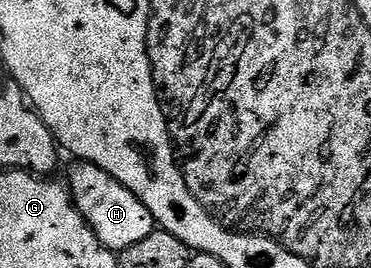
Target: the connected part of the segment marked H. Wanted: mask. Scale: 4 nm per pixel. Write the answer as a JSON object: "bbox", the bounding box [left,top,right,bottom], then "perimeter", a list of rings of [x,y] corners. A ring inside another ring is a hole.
{"bbox":[68,161,156,251],"perimeter":[[[78,161],[70,169],[70,181],[68,180],[68,192],[74,200],[74,206],[80,211],[80,215],[92,227],[96,239],[104,247],[121,251],[132,247],[132,243],[140,243],[140,239],[148,239],[156,228],[152,211],[128,191],[108,171],[96,167],[87,161]]]}

